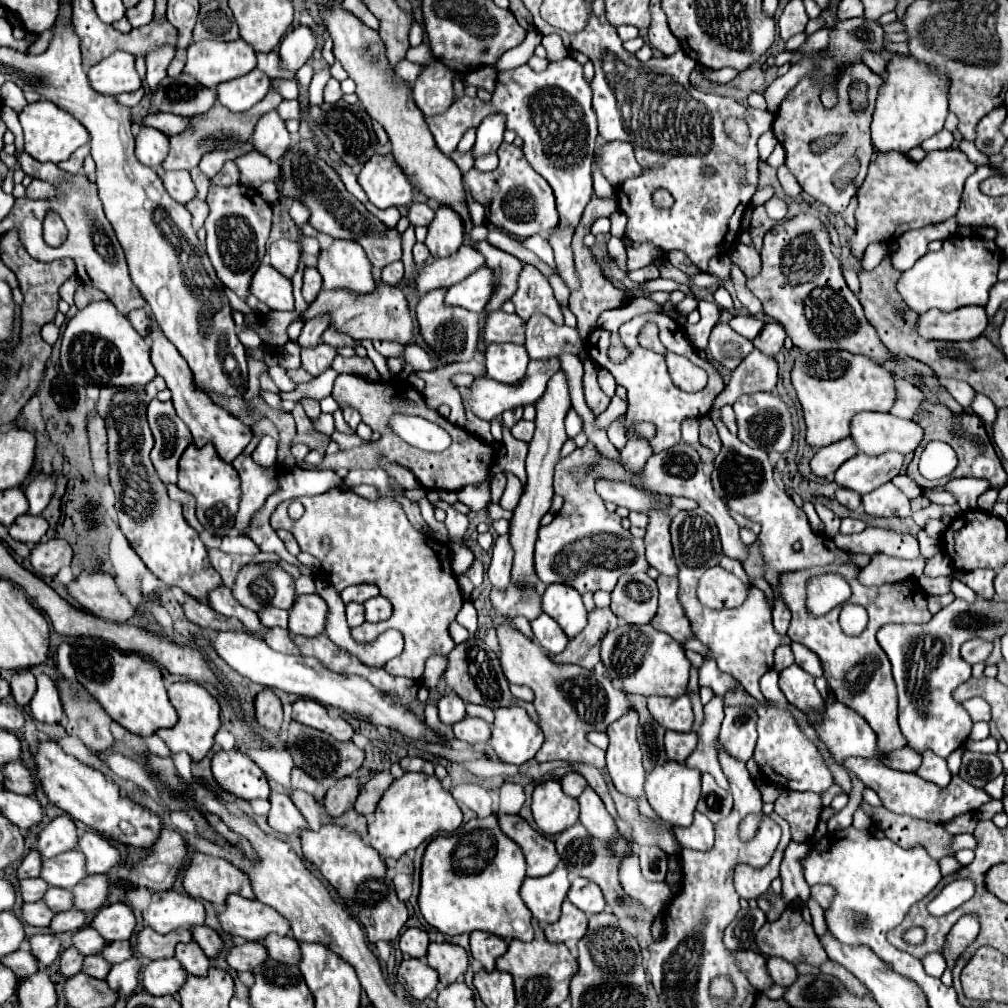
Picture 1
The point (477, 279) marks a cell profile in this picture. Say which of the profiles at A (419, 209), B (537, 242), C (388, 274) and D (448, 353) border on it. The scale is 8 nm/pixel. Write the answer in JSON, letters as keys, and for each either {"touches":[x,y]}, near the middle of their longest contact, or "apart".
{"A":"apart","B":"apart","C":"apart","D":{"touches":[457,306]}}

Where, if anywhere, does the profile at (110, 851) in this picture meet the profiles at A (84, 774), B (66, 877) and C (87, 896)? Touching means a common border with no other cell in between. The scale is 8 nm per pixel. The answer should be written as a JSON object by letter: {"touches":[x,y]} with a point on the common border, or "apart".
{"A":{"touches":[98,833]},"B":{"touches":[85,860]},"C":{"touches":[97,873]}}

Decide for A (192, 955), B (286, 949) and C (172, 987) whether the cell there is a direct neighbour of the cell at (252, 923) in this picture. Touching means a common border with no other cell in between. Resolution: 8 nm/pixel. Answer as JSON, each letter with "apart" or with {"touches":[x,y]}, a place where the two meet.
{"A":"apart","B":{"touches":[277,934]},"C":"apart"}

